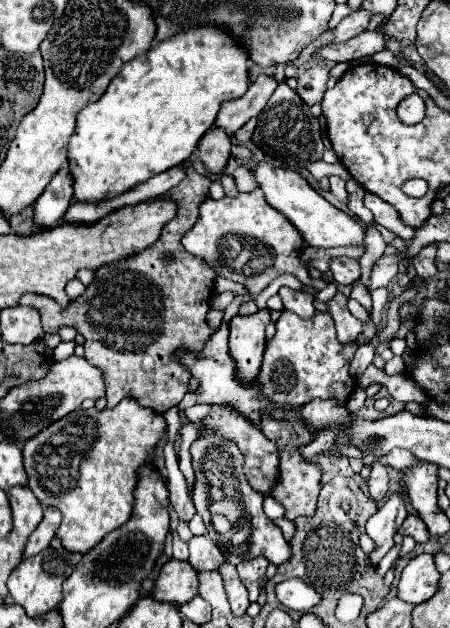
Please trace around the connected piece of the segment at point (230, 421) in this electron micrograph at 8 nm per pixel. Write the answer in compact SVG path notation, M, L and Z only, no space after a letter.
M212 405L212 411L200 421L200 435L208 435L214 433L218 437L224 437L228 441L232 441L244 455L244 475L250 483L250 487L254 491L260 491L260 495L268 497L272 493L272 487L278 479L278 471L280 471L280 451L276 447L276 443L272 443L270 439L264 437L264 433L252 423L248 421L244 415L236 413L234 407L224 407L224 405Z

